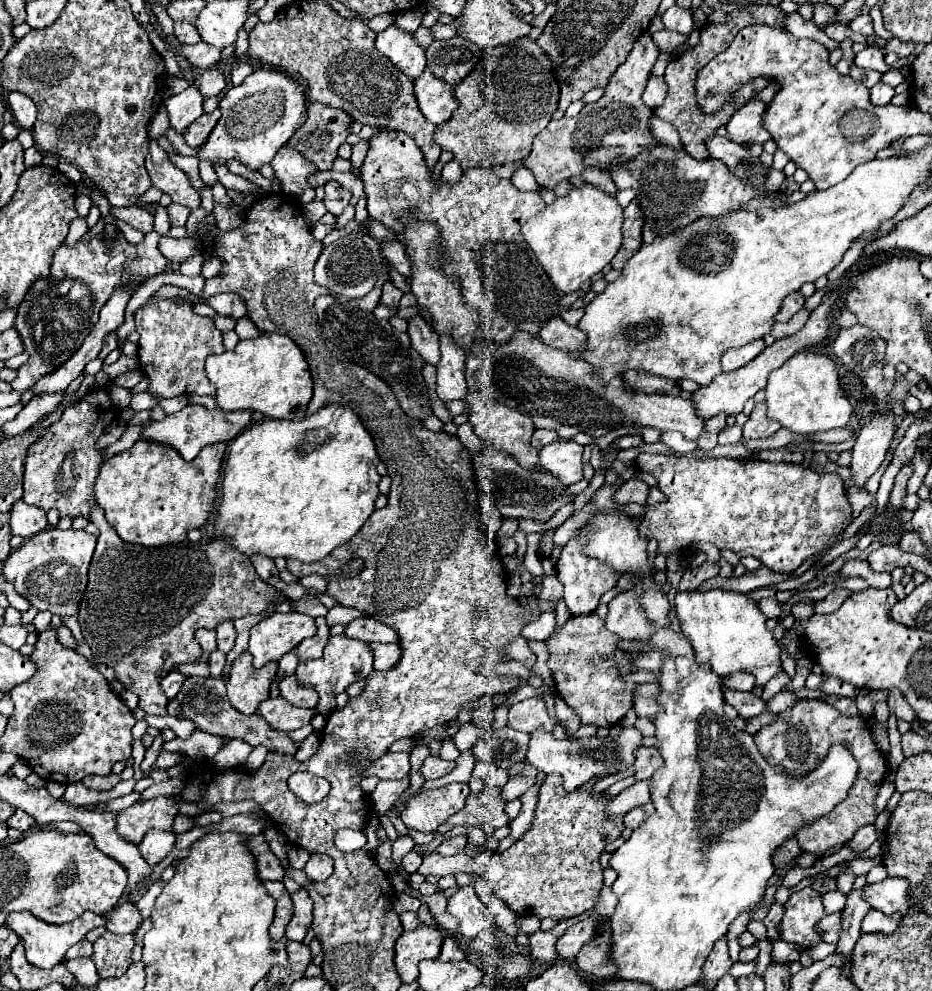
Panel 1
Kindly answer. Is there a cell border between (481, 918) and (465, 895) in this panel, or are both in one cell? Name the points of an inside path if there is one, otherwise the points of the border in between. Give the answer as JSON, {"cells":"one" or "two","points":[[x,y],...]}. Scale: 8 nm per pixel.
{"cells":"one","points":[[468,916]]}

